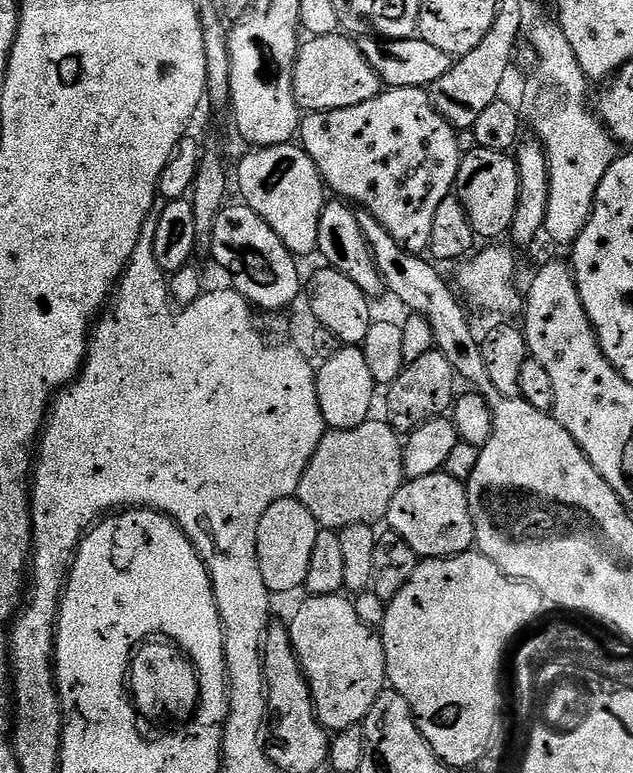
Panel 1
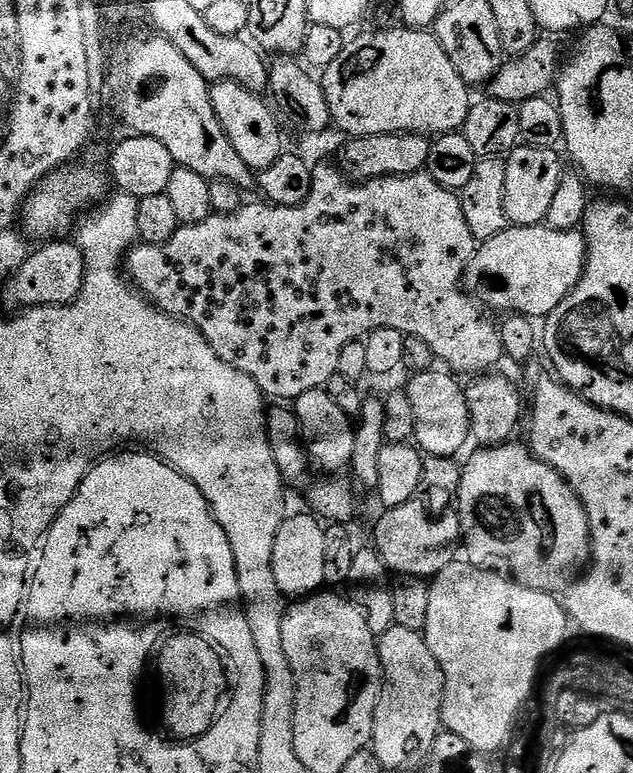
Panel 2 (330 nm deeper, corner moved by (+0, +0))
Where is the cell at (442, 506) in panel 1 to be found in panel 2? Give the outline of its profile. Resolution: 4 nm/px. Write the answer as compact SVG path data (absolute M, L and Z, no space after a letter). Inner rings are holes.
M417 498L402 506L394 506L381 511L380 521L376 524L376 541L374 547L384 559L389 573L401 576L437 576L446 566L456 559L456 547L462 544L460 517L455 511L431 520L424 509L423 499Z

